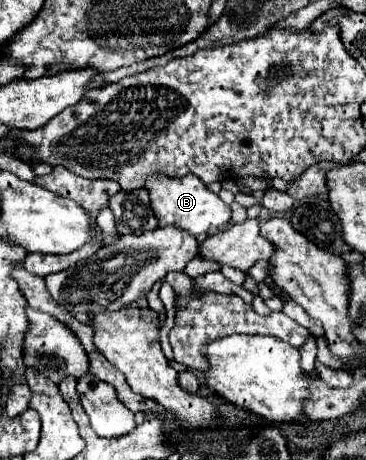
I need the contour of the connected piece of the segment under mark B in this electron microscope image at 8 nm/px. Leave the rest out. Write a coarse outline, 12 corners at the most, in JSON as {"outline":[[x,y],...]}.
{"outline":[[149,177],[159,227],[195,237],[223,229],[231,207],[199,177]]}

